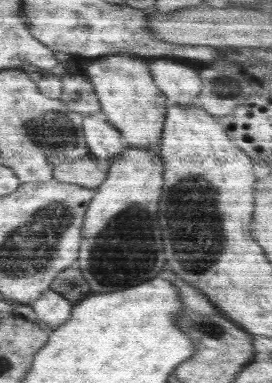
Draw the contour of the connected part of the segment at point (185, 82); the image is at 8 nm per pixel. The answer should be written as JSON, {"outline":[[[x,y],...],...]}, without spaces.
{"outline":[[[152,59],[150,73],[169,101],[179,106],[199,107],[197,95],[201,90],[199,75],[192,67],[168,61],[168,59]]]}

